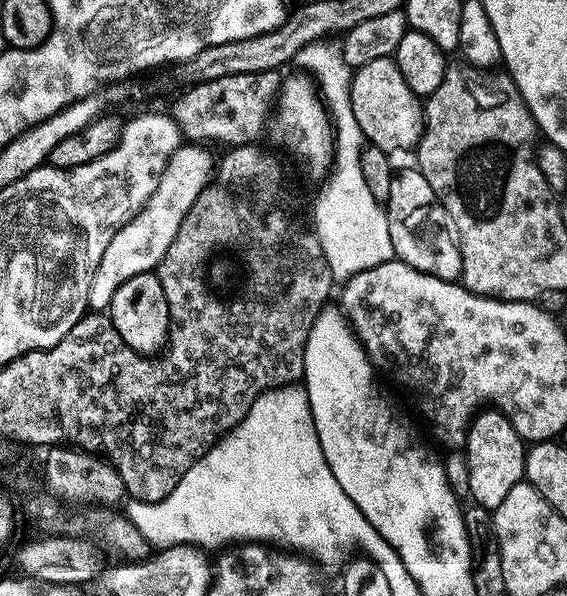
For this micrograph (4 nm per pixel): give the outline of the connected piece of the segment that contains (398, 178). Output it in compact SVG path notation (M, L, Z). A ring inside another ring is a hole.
M399 168L390 179L390 194L384 203L388 219L388 235L392 239L394 257L416 271L424 271L436 279L458 281L462 276L462 256L458 232L452 215L432 191L428 179L416 168Z

